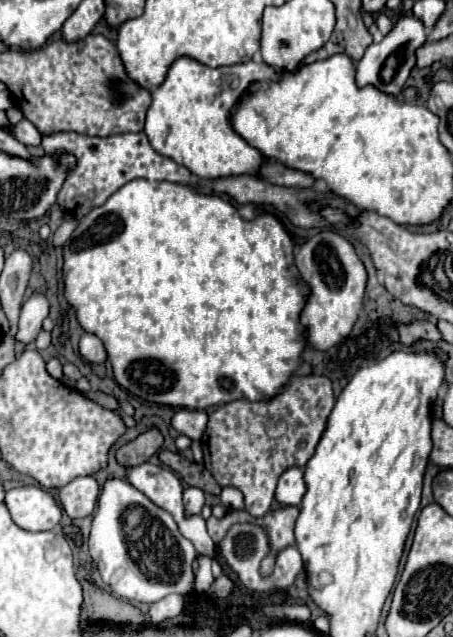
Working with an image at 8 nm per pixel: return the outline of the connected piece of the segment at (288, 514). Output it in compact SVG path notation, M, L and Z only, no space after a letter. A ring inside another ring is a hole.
M279 507L275 511L269 511L267 515L261 517L261 525L267 527L267 535L271 539L271 547L275 551L293 545L295 543L295 521L299 517L297 507Z

